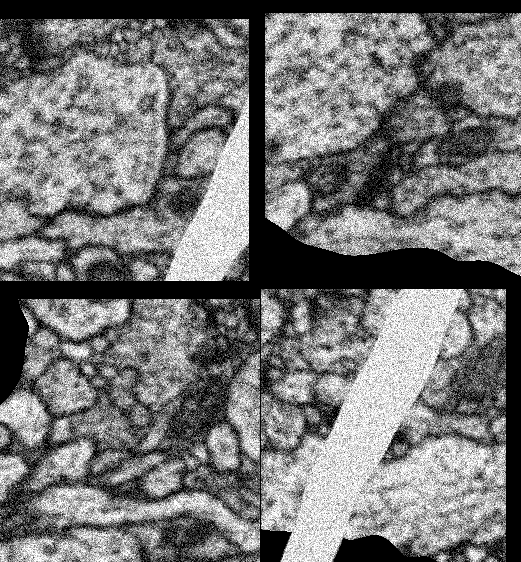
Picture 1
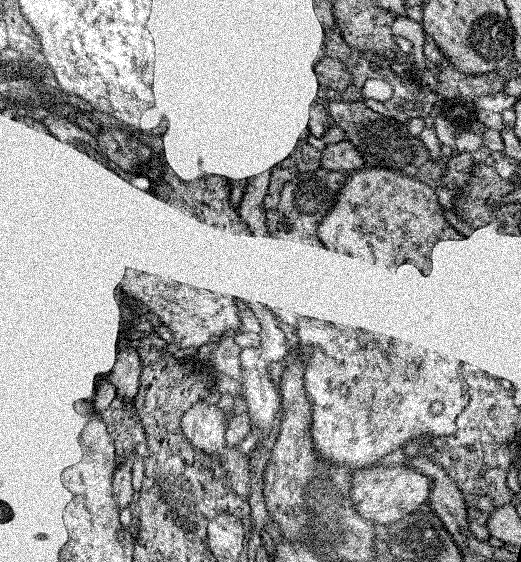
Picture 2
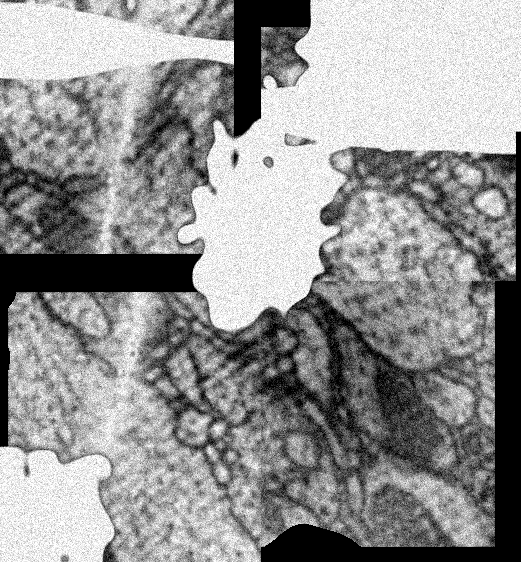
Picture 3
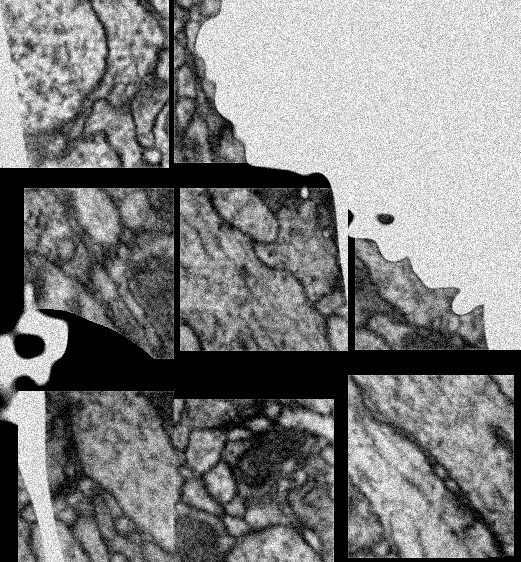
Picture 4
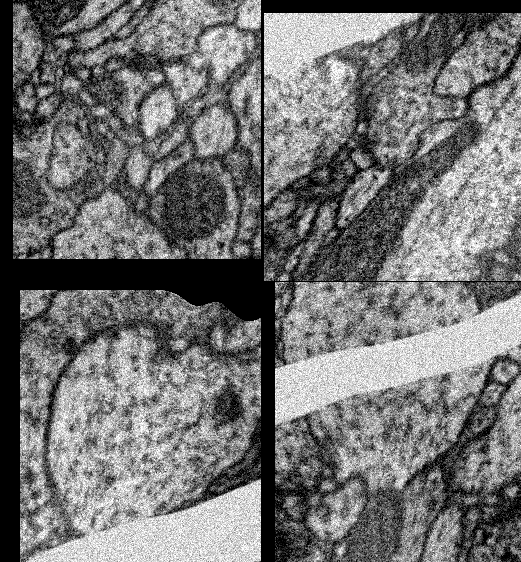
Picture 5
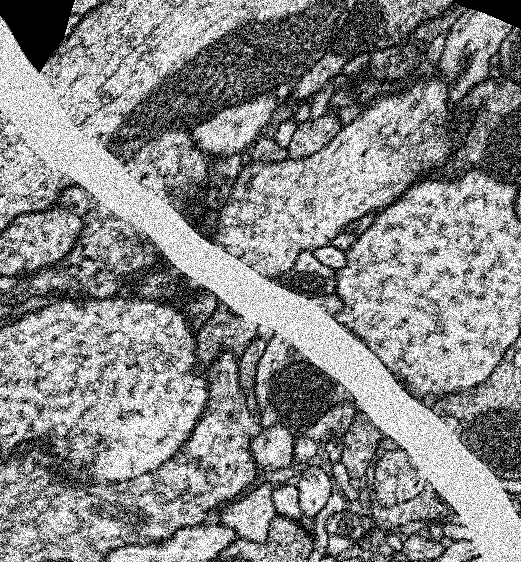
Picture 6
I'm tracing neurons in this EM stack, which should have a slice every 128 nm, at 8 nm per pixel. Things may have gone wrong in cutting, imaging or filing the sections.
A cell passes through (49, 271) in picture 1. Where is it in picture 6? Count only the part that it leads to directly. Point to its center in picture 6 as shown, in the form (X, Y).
(310, 279)

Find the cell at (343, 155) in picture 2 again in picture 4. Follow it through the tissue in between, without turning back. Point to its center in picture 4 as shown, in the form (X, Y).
(221, 483)

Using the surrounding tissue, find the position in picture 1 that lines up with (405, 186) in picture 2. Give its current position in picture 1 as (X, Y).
(249, 379)

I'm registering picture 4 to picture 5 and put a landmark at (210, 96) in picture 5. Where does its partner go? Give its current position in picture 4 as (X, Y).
(180, 458)

